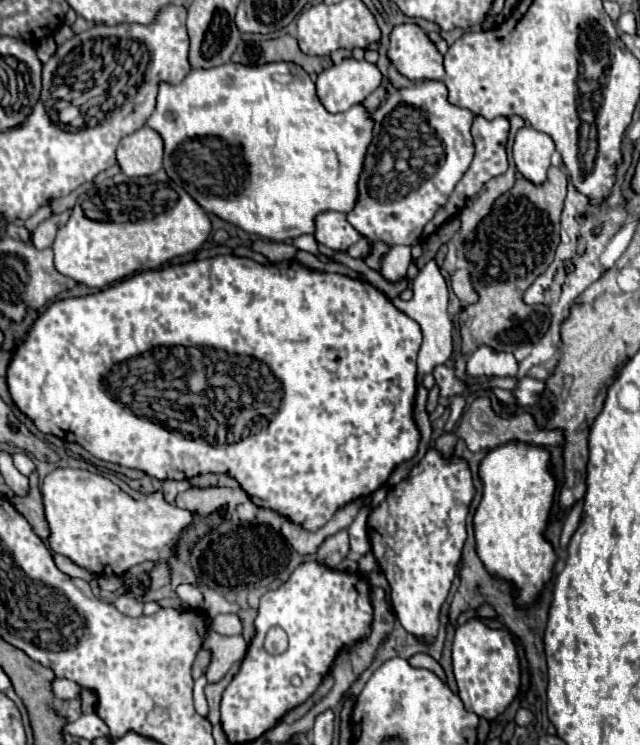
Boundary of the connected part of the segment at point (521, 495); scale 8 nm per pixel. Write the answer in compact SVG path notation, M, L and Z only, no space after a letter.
M512 441L492 449L484 457L480 463L480 477L484 481L484 495L474 513L478 555L488 573L516 585L516 603L530 605L550 579L556 563L552 545L542 537L556 487L548 471L548 453L540 447Z

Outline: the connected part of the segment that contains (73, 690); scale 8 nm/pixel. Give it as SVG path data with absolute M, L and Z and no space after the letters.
M54 679L52 681L52 691L54 691L54 697L56 699L74 699L76 695L80 695L80 687L74 683L74 681L70 681L70 679Z

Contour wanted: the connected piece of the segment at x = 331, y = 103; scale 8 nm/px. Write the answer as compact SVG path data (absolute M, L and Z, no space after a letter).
M344 59L316 79L316 95L330 113L342 113L362 103L382 83L382 73L368 61Z

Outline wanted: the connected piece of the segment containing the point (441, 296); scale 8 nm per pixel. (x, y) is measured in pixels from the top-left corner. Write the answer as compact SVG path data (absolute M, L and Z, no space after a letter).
M430 259L418 273L418 277L414 279L414 285L412 285L412 291L414 291L414 297L410 301L402 301L402 299L394 299L392 303L402 311L406 313L410 319L414 319L420 329L422 329L422 335L424 335L424 341L422 341L422 347L420 347L420 353L418 353L418 385L422 385L422 379L426 373L432 373L432 369L440 363L446 363L446 359L450 357L452 353L452 321L448 317L448 311L446 311L446 305L448 305L448 287L446 287L446 281L436 265L434 259Z

